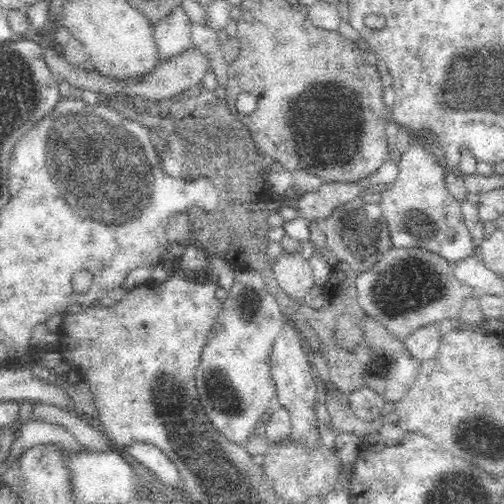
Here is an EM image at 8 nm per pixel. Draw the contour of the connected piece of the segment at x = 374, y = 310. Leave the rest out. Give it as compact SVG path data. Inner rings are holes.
M392 246L384 252L376 264L368 270L361 271L357 278L359 305L401 340L405 340L408 334L416 328L445 324L448 320L457 318L462 303L467 298L476 296L476 292L482 298L483 294L478 288L474 288L472 284L467 284L461 280L460 276L457 276L456 268L451 261L422 247L394 248Z

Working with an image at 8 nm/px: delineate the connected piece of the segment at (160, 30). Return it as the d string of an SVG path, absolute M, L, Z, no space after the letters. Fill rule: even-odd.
M182 4L174 6L166 14L154 23L157 43L162 48L162 56L174 56L184 52L192 46L192 27L188 14Z

